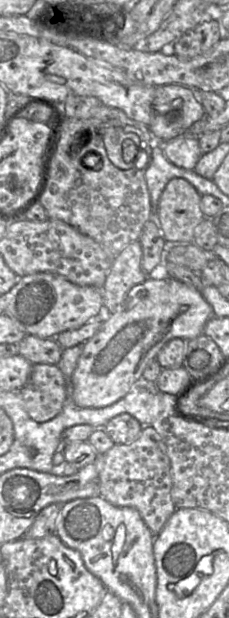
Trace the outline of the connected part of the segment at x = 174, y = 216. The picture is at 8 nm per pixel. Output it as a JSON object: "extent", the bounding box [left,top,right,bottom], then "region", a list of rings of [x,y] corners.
{"extent":[157,178,205,243],"region":[[[173,178],[169,180],[161,194],[157,216],[165,241],[192,243],[195,228],[205,217],[201,210],[201,195],[187,180]]]}

